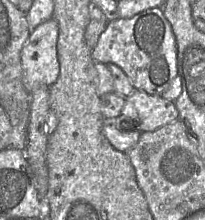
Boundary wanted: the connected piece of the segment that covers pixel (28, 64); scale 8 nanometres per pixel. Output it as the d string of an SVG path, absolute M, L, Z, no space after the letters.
M54 18L30 31L21 50L22 82L27 91L51 86L58 78L60 66L57 56L59 26Z

